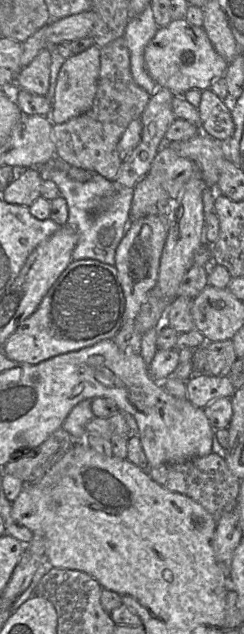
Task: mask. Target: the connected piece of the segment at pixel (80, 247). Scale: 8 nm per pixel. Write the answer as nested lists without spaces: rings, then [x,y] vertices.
[[[52,163],[40,167],[42,179],[53,181],[68,208],[67,225],[78,235],[77,244],[72,252],[72,261],[94,259],[102,263],[114,265],[116,248],[131,222],[130,209],[133,198],[133,189],[115,191],[112,181],[99,174],[86,182],[78,182]]]

